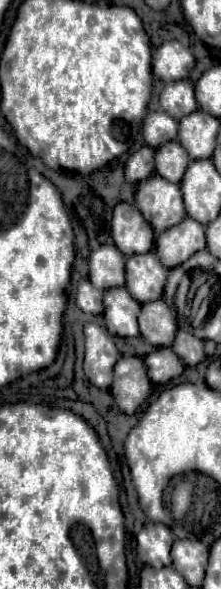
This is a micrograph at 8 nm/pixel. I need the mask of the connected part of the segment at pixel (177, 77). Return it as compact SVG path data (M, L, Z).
M165 41L153 53L153 73L163 81L181 81L187 79L195 65L193 53L183 47L179 41Z

